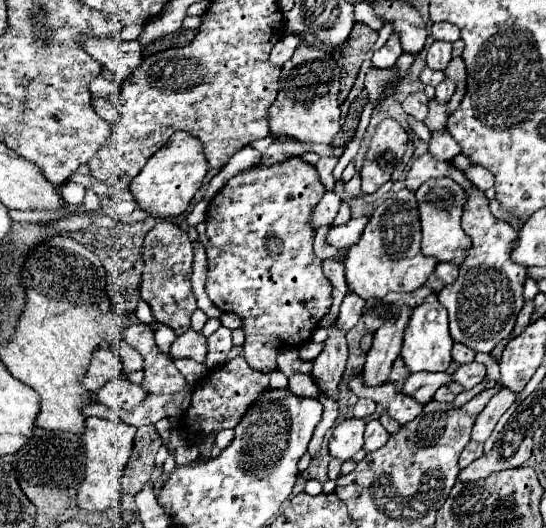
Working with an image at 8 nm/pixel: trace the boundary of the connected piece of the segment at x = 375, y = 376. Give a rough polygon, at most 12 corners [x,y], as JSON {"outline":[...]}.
{"outline":[[410,308],[374,332],[362,370],[366,386],[390,380]]}

